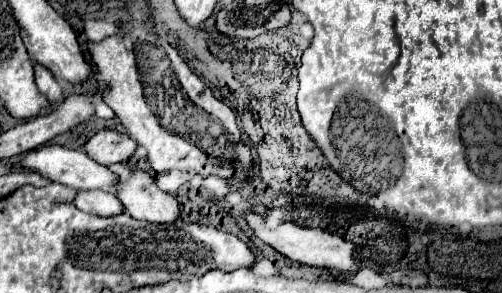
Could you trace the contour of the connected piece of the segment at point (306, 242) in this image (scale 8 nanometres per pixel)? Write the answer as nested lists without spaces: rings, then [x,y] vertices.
[[[248,210],[244,212],[244,218],[246,218],[246,224],[252,228],[252,232],[262,242],[266,242],[278,254],[282,254],[282,256],[286,256],[294,262],[308,264],[308,266],[320,266],[320,268],[334,268],[334,270],[340,270],[340,272],[356,272],[358,270],[358,258],[354,256],[354,250],[356,250],[354,244],[342,240],[340,236],[334,236],[334,234],[322,230],[322,228],[302,228],[302,226],[292,224],[292,222],[282,222],[278,228],[270,230],[266,226],[262,214],[248,212]]]

